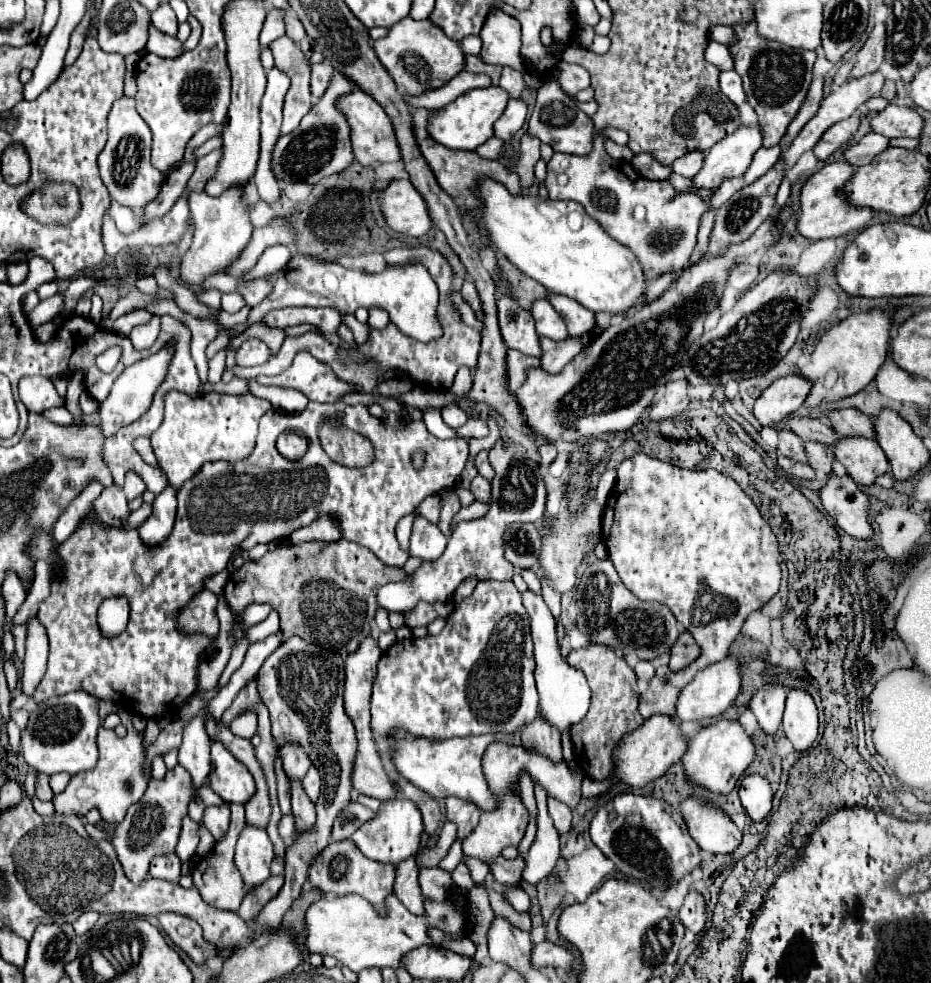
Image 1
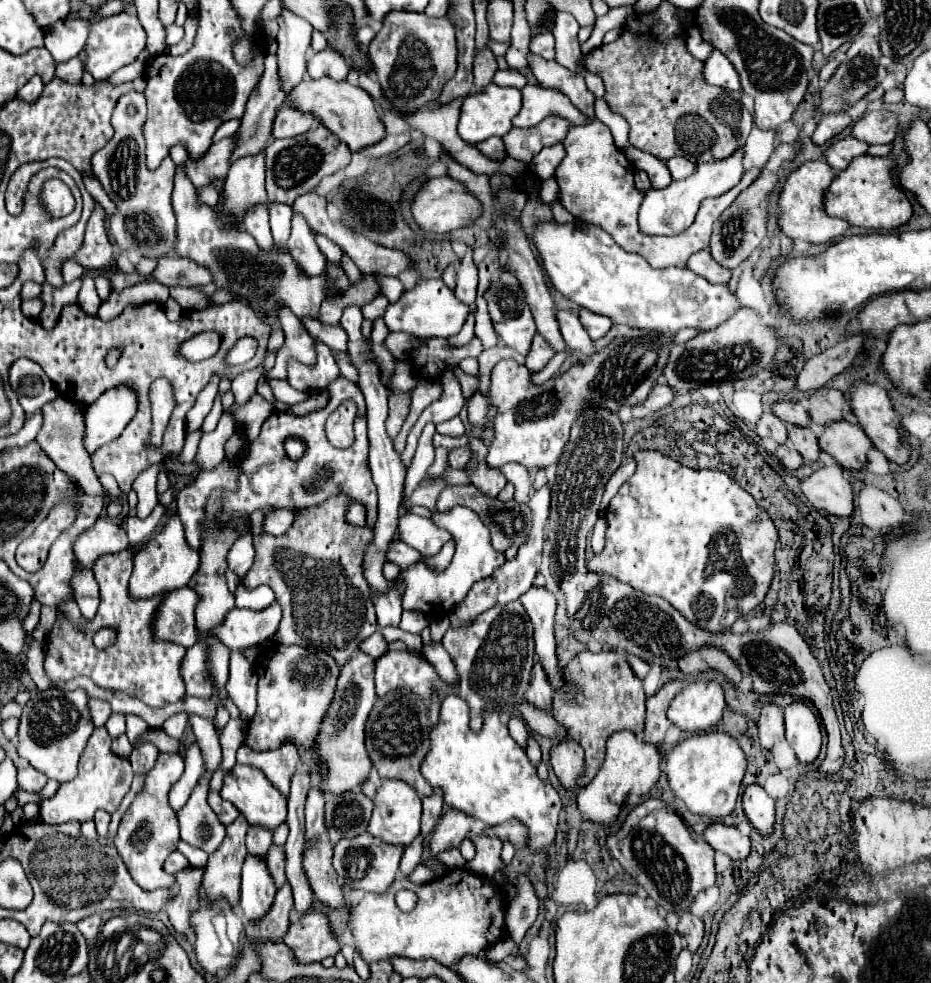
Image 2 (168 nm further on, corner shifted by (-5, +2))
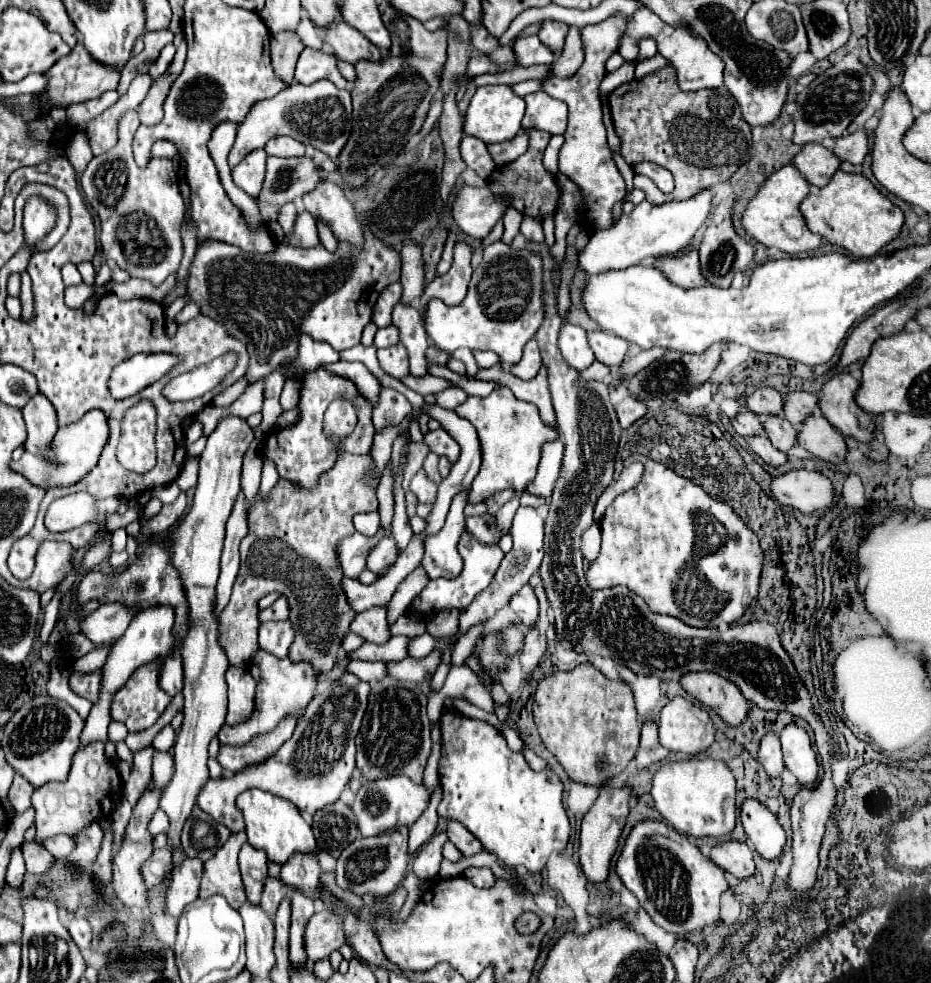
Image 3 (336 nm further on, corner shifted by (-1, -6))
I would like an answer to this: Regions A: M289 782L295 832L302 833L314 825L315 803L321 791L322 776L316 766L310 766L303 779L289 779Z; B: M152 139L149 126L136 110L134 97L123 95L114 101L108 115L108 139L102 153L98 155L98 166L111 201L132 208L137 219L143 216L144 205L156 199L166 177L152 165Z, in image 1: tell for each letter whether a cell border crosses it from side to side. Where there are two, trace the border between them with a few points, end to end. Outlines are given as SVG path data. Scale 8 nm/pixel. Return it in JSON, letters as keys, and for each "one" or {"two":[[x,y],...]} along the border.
{"A":{"two":[[301,779],[305,794],[314,803]]},"B":"one"}

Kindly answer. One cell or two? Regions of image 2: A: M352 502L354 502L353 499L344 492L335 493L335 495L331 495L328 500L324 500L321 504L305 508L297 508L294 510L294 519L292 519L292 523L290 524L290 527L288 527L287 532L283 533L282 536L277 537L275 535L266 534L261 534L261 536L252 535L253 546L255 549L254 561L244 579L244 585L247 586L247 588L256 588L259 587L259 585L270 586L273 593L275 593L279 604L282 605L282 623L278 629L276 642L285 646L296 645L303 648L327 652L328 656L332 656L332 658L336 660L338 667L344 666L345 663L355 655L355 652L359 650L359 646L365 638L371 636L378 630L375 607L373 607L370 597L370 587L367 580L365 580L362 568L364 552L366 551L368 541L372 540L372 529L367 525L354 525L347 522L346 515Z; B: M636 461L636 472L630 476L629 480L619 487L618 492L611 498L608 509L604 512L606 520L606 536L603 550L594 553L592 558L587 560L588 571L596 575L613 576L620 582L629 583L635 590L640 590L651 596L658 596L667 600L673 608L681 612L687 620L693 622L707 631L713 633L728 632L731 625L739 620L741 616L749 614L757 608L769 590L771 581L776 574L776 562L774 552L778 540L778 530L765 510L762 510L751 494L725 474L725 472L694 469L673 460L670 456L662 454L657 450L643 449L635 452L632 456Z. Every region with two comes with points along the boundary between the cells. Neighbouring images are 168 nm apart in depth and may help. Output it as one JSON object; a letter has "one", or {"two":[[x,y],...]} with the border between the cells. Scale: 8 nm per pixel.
{"A":"one","B":"one"}

